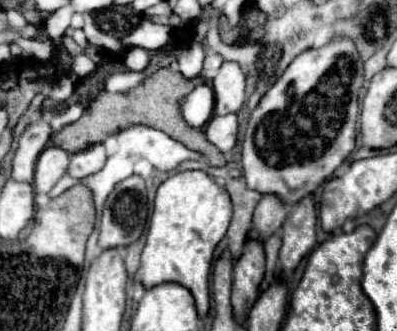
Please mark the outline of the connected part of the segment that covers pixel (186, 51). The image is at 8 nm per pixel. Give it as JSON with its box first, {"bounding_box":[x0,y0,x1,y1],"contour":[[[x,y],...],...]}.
{"bounding_box":[178,43,204,79],"contour":[[[192,43],[182,49],[182,53],[178,57],[178,71],[186,79],[194,79],[200,75],[202,63],[204,63],[204,49],[200,43]]]}

